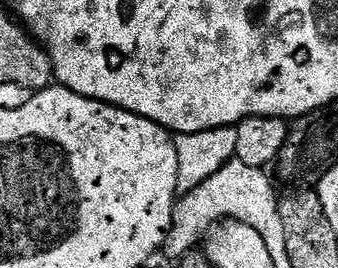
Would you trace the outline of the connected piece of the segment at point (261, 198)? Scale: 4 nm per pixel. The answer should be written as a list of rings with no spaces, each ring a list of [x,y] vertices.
[[[239,157],[231,159],[216,174],[212,174],[194,190],[177,199],[165,243],[170,246],[171,244],[194,244],[190,246],[196,246],[199,240],[201,243],[202,233],[209,231],[215,223],[225,219],[249,220],[257,228],[262,224],[274,222],[274,228],[280,240],[287,240],[287,229],[278,208],[280,196],[276,194],[266,173],[264,168],[250,166],[248,162],[244,162]]]

